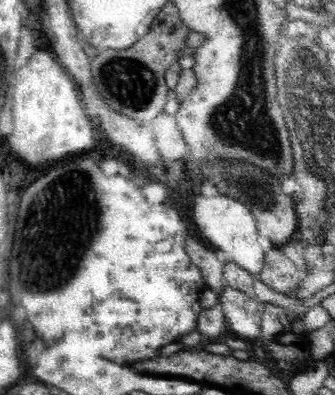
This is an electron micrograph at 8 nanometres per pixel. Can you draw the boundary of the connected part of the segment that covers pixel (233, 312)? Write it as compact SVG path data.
M229 284L223 286L219 300L229 328L235 332L235 336L241 340L265 340L261 338L261 322L265 314L265 304L261 300L251 298L245 292L231 288Z

